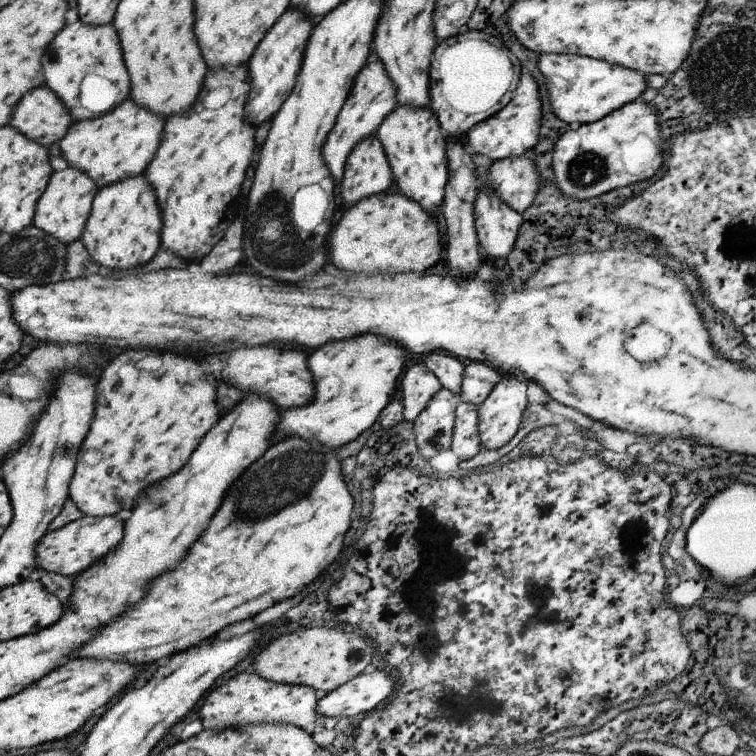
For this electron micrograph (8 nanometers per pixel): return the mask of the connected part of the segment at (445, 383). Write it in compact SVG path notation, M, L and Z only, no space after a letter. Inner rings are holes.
M433 352L431 356L423 358L423 366L437 376L437 380L441 382L441 386L445 390L459 396L463 372L465 372L465 362L463 360L453 358L449 354L443 354L443 352Z

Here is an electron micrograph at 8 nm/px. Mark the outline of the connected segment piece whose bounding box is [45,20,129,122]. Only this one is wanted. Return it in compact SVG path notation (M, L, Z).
M81 20L67 24L61 30L61 36L57 36L57 40L53 40L53 44L49 44L49 52L45 52L45 86L51 88L61 98L61 102L69 108L73 122L95 118L89 110L85 110L79 104L79 84L85 74L99 74L101 78L107 78L109 82L117 84L119 92L117 92L115 104L119 104L121 100L127 98L129 76L123 66L121 46L119 46L119 38L115 34L113 22L105 24L105 26L91 26Z

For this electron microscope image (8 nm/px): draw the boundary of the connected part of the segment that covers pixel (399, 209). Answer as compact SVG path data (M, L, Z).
M377 194L359 200L355 206L347 208L329 236L329 262L343 272L363 272L363 274L399 274L399 272L435 272L441 270L441 254L445 246L439 242L437 218L429 216L415 200L403 194Z

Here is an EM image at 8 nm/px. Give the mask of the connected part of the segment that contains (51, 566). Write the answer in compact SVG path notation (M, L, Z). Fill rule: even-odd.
M83 514L81 520L65 524L55 532L51 530L37 542L35 546L37 568L49 574L75 578L83 574L87 568L91 568L95 562L105 558L109 552L113 552L113 548L117 548L119 542L123 540L123 534L125 534L125 522L121 522L121 518L115 518L115 516L91 518Z

